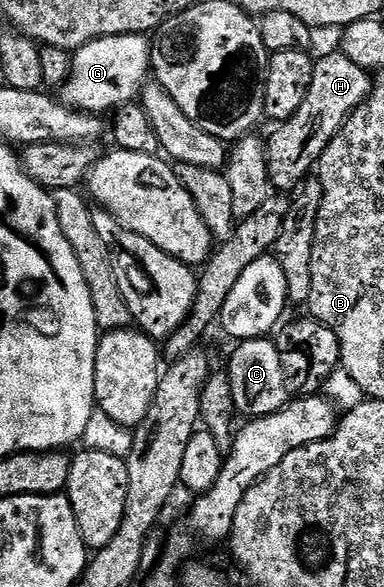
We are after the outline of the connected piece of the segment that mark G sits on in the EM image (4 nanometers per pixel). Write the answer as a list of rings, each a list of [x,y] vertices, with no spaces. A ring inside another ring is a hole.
[[[143,33],[103,37],[72,53],[72,70],[62,86],[62,100],[82,113],[107,114],[121,105],[133,104],[143,94],[152,73],[152,46]]]

